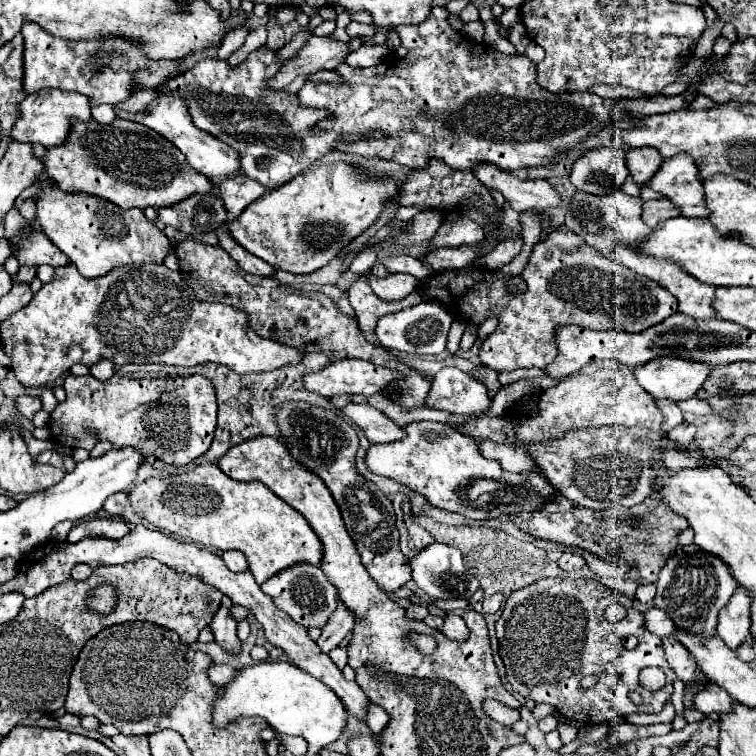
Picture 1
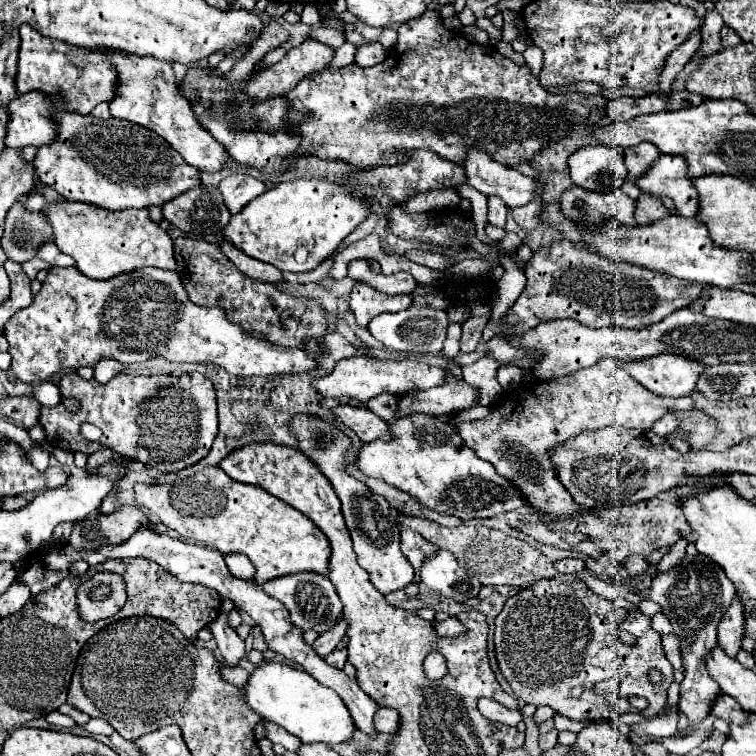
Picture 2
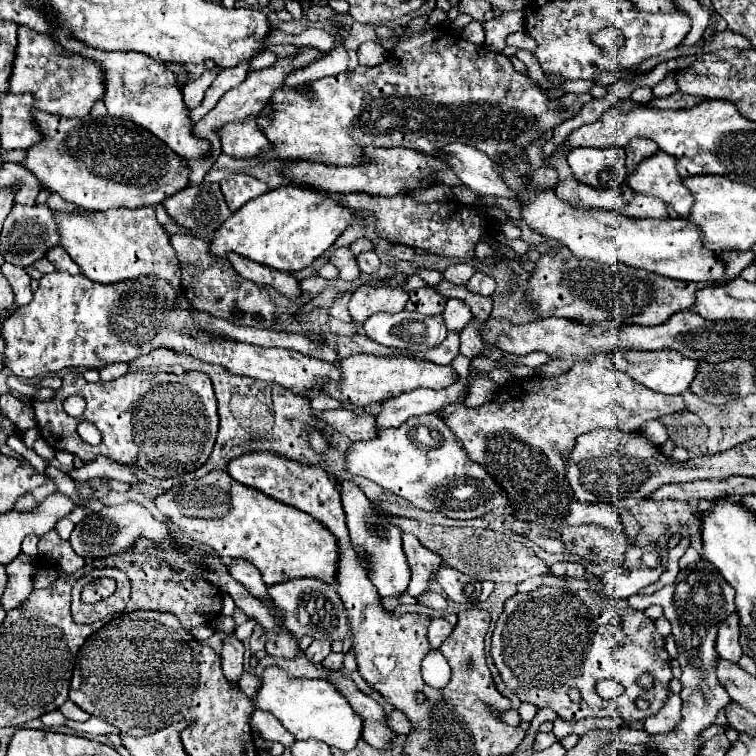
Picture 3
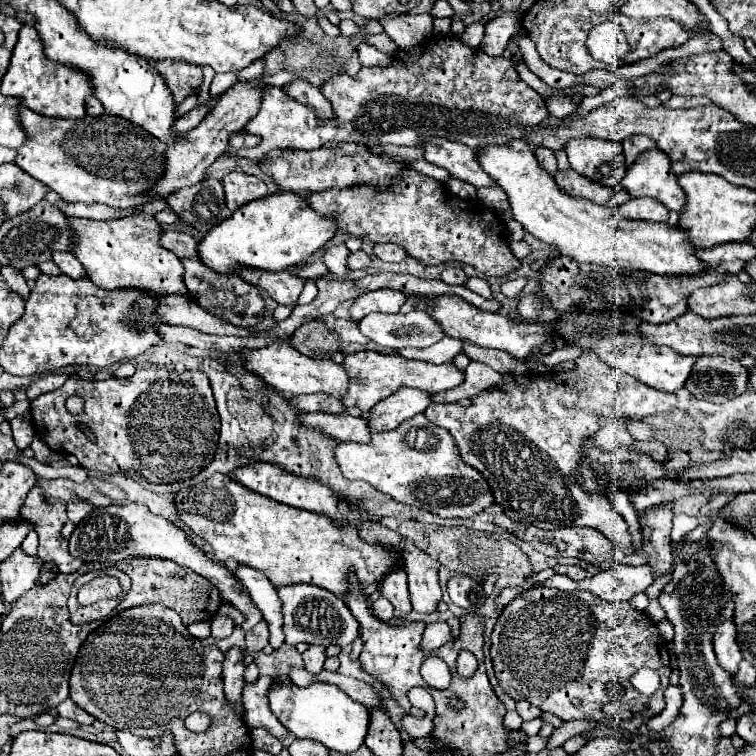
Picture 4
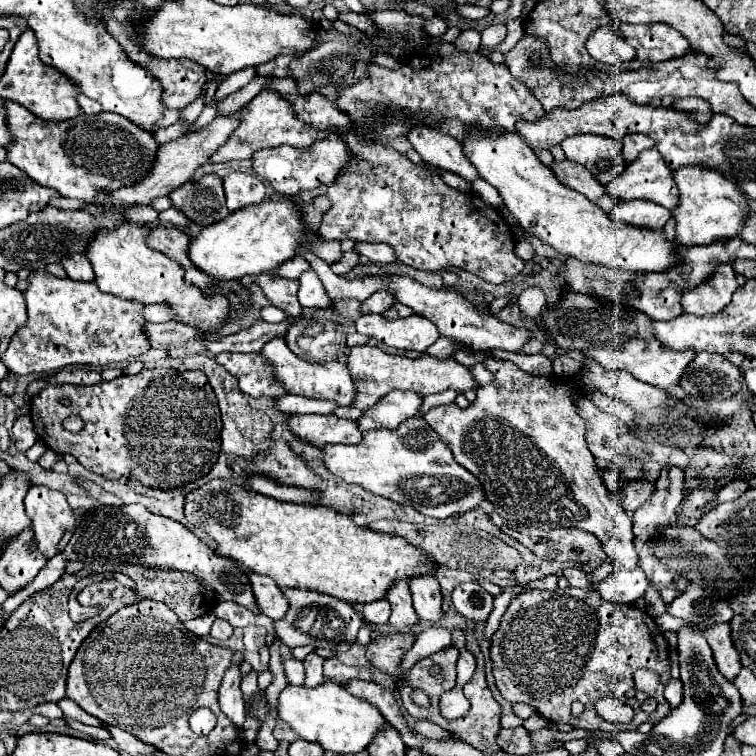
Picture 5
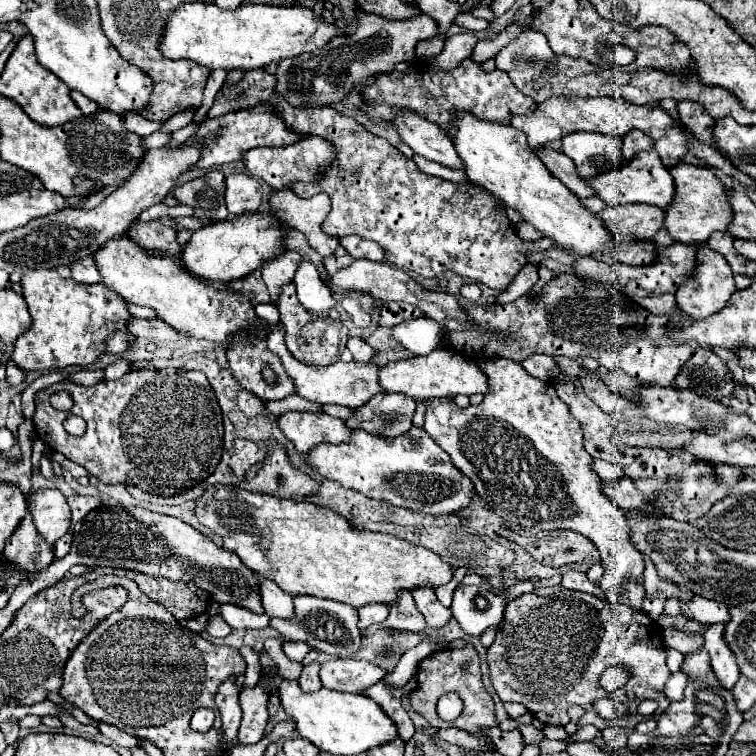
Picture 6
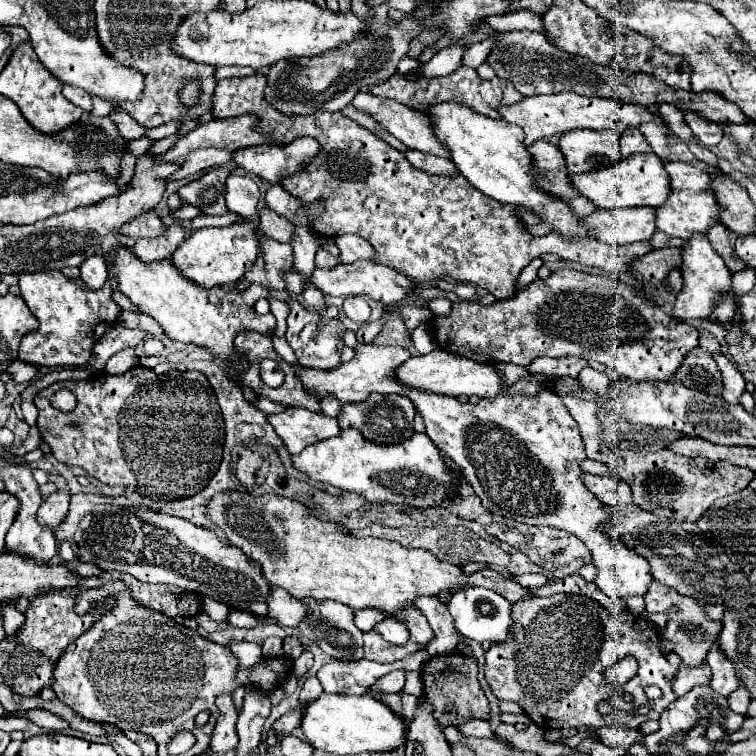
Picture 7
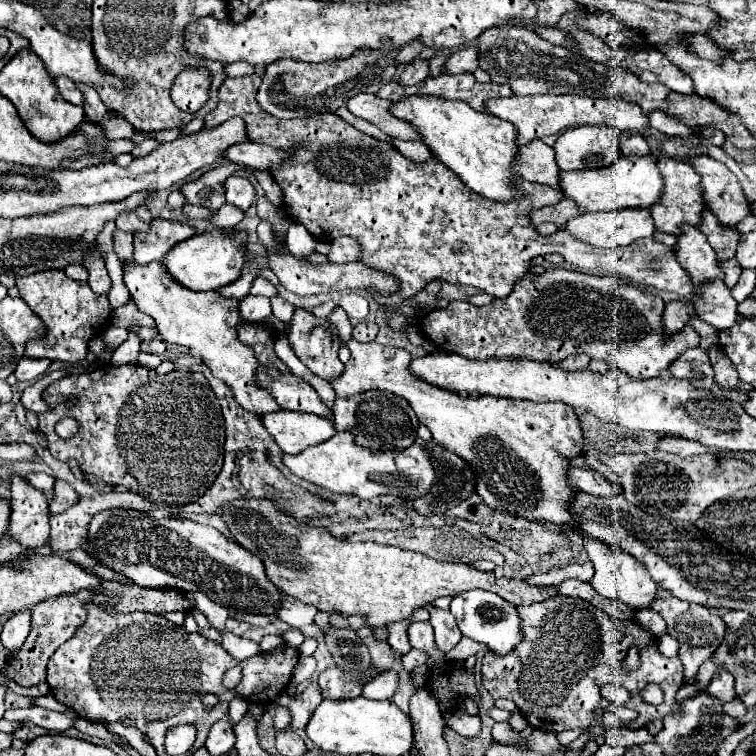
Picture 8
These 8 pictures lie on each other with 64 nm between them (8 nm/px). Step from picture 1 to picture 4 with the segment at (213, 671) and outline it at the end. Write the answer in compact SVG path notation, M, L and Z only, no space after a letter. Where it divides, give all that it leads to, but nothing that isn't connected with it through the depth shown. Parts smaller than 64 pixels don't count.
M258 676L254 682L246 682L242 696L244 696L244 708L248 714L246 724L250 728L264 728L278 740L284 740L288 736L288 730L272 716L266 700L266 690L270 688L272 678L270 676Z

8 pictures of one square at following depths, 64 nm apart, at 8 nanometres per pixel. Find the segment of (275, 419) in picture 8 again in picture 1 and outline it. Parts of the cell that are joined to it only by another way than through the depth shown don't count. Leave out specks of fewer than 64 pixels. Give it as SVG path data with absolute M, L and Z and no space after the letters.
M348 404L342 410L374 444L378 442L396 442L404 436L402 426L392 422L384 412L368 406L368 404Z

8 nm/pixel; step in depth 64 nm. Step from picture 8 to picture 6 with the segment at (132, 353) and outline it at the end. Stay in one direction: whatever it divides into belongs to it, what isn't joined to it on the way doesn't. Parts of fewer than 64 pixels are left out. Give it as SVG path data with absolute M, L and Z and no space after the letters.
M122 360L122 362L118 362L118 364L112 364L112 366L108 366L108 368L104 370L104 374L106 374L106 380L116 380L116 378L124 376L128 370L130 370L130 364L128 364L128 360Z

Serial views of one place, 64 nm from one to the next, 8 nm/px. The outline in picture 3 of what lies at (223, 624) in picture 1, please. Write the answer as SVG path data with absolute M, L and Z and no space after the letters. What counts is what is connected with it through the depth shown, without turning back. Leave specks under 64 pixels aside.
M222 632L224 640L222 640L222 670L224 670L224 676L236 684L236 680L240 678L242 674L242 660L244 660L244 644L234 636L234 634L228 634L228 632Z

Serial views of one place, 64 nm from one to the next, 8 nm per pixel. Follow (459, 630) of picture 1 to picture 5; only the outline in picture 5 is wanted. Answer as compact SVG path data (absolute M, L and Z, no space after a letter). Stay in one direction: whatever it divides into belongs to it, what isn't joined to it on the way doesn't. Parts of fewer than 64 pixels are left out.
M432 626L428 630L424 630L414 646L408 650L408 654L404 656L404 668L412 666L414 662L418 662L420 658L426 658L434 652L440 652L444 648L448 648L452 644L452 636L450 636L450 630L444 628L444 626Z

